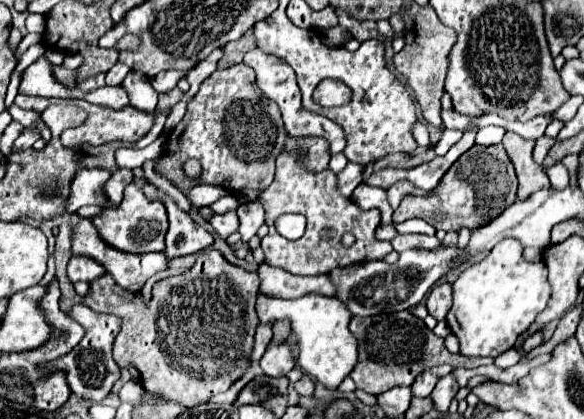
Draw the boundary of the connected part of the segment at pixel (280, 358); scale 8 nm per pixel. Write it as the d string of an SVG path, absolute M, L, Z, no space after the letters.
M282 342L278 346L268 346L260 360L260 366L262 366L264 374L268 374L272 378L286 376L294 368L294 358L290 354L288 344Z

